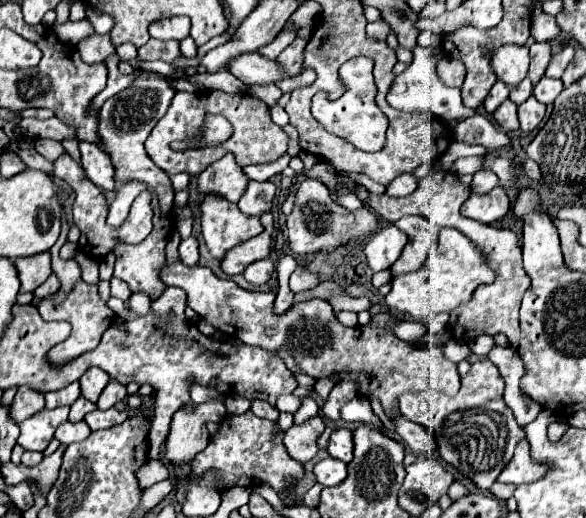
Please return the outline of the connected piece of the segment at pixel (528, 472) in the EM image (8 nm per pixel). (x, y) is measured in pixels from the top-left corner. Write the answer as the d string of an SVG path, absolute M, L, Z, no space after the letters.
M523 439L517 445L511 463L501 471L501 475L497 477L497 481L523 485L523 483L533 483L533 481L541 479L545 473L547 473L547 467L537 465L537 463L531 461L531 457L529 457L529 441Z

